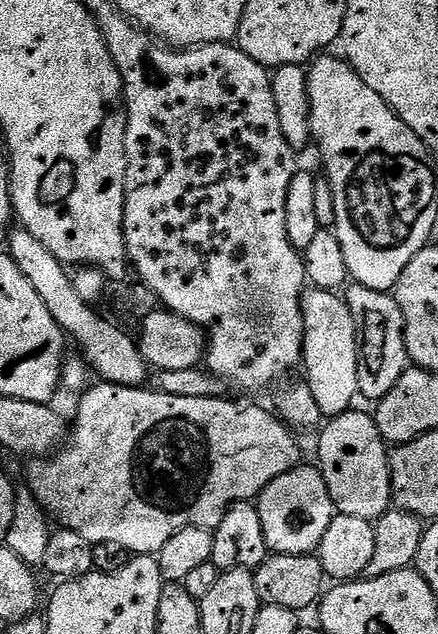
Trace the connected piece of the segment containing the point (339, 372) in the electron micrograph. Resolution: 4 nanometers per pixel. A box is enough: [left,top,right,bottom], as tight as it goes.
[302,288,360,416]

